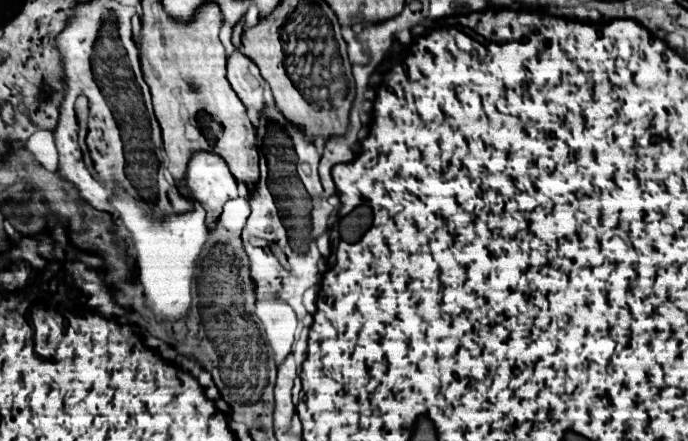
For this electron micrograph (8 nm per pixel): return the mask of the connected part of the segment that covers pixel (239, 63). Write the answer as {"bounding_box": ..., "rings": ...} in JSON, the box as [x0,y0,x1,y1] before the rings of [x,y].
{"bounding_box":[228,48,264,112],"rings":[[[234,48],[228,56],[228,82],[246,104],[246,108],[254,108],[260,112],[264,108],[264,84],[258,66],[242,54],[240,48]]]}

